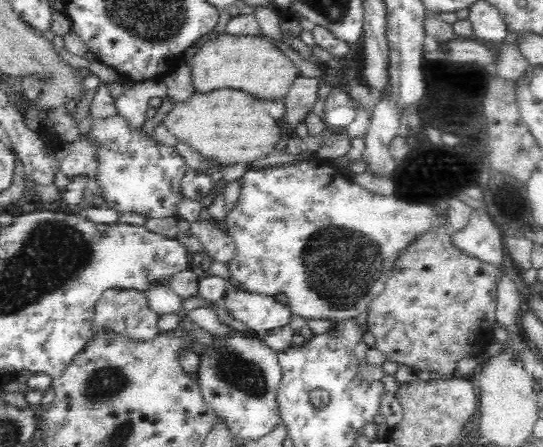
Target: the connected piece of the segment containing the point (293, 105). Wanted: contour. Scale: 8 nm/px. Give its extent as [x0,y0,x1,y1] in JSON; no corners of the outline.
[283,76,320,127]

